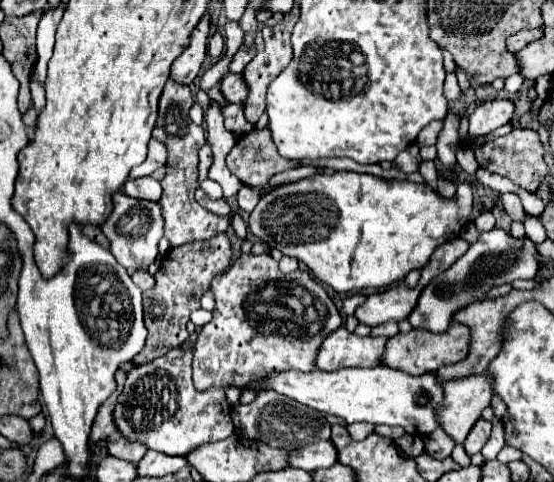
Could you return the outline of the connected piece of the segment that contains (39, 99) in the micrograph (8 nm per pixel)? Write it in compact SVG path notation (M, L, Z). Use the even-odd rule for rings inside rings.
M32 77L31 83L30 83L30 89L31 89L31 97L32 97L33 106L35 106L37 115L39 115L41 113L41 110L43 110L45 106L45 102L46 102L44 85L38 83Z

